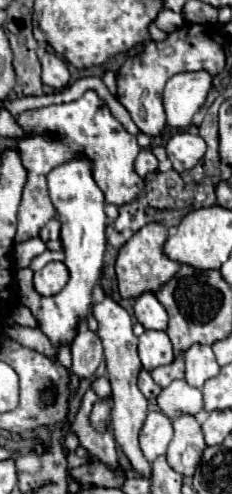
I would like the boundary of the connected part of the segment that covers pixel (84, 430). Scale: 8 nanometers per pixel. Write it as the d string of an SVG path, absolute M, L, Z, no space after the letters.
M88 389L86 395L82 397L82 407L74 417L70 429L78 435L80 445L88 451L92 459L104 461L106 465L116 469L118 457L116 457L116 439L112 431L94 431L94 427L90 425L90 411L98 401L100 401L98 395L92 389Z

